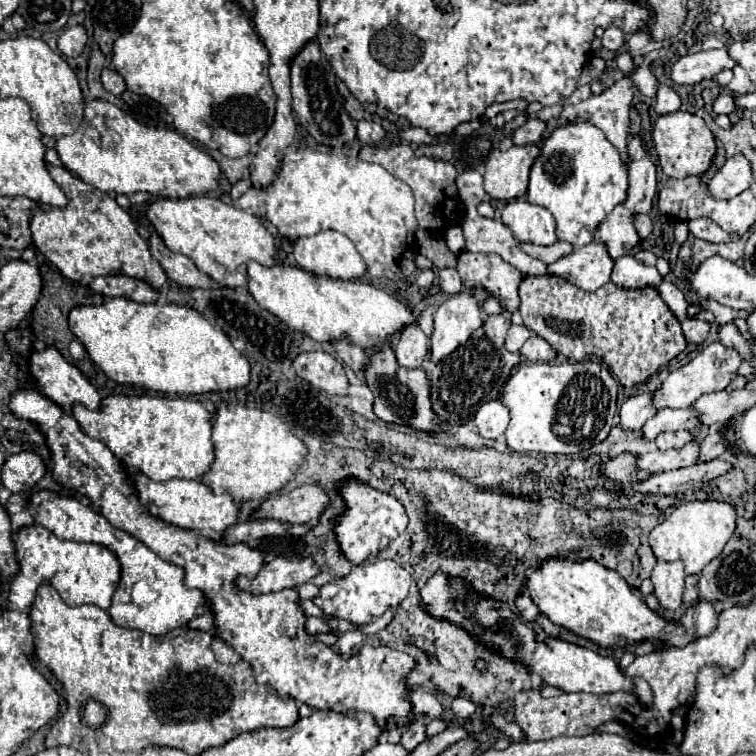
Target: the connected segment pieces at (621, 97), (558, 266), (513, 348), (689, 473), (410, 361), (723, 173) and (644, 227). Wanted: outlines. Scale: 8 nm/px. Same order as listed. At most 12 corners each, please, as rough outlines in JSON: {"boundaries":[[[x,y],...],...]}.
{"boundaries":[[[633,72],[563,108],[567,120],[601,128],[627,164]],[[593,240],[549,264],[547,274],[595,292],[613,264]],[[511,324],[505,348],[517,354],[529,336],[527,326]],[[717,458],[689,468],[653,474],[633,490],[681,494],[731,468]],[[415,324],[403,328],[395,346],[407,370],[421,366],[427,336]],[[731,156],[709,180],[709,194],[733,198],[753,182],[751,162]],[[647,214],[635,216],[639,236],[645,240],[651,234],[651,218]]]}

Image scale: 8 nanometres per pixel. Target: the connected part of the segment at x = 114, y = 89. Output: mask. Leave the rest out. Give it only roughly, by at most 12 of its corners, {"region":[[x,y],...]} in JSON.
{"region":[[109,68],[101,72],[107,92],[121,96],[125,80]]}

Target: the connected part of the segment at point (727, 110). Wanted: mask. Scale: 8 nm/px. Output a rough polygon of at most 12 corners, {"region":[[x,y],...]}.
{"region":[[719,94],[713,102],[715,114],[735,112],[733,96]]}

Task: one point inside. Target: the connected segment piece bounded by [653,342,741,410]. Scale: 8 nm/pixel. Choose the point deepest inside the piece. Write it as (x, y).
(715, 366)

